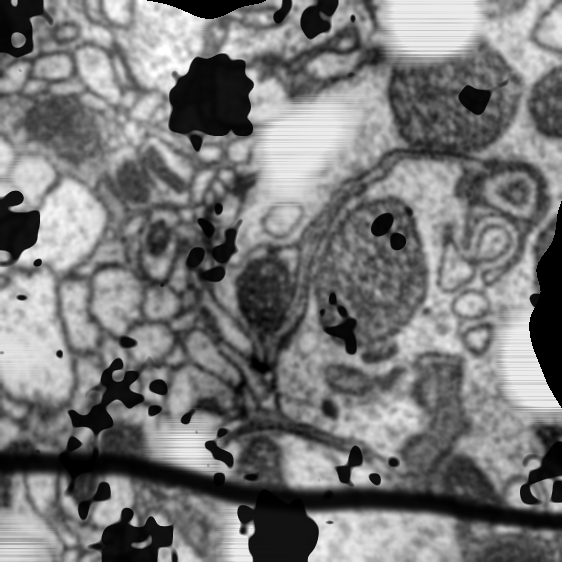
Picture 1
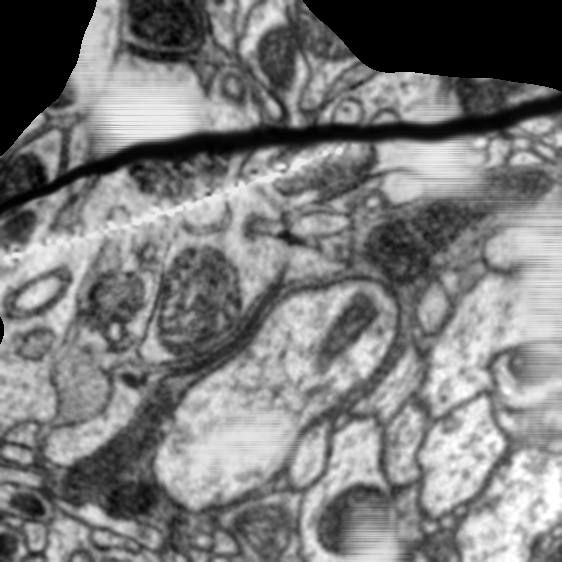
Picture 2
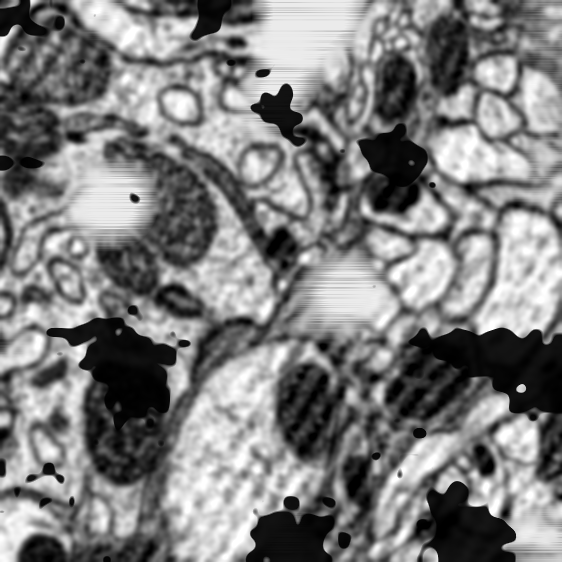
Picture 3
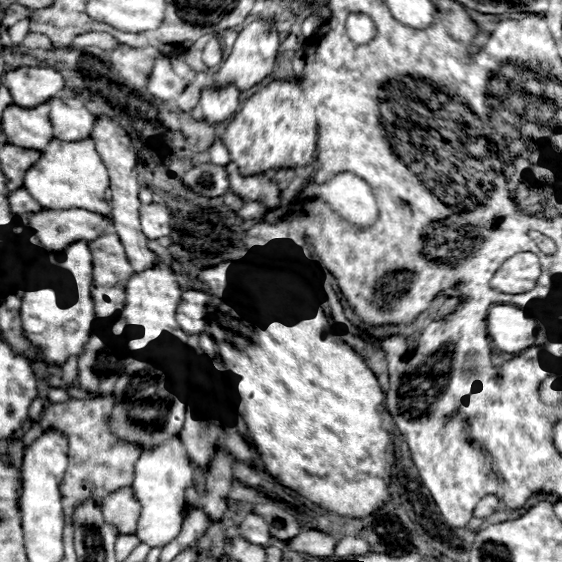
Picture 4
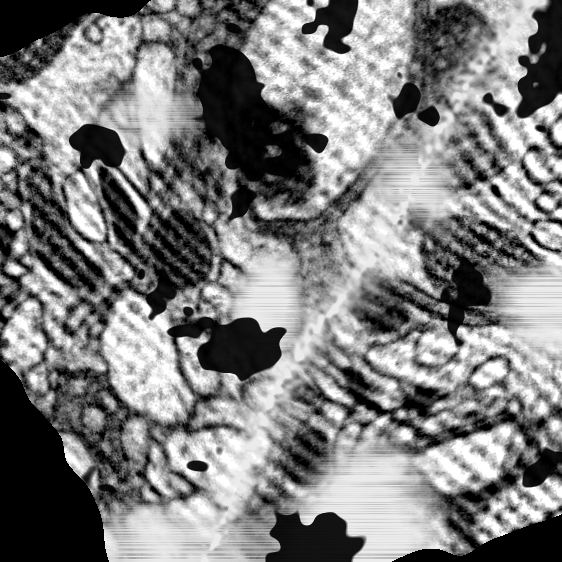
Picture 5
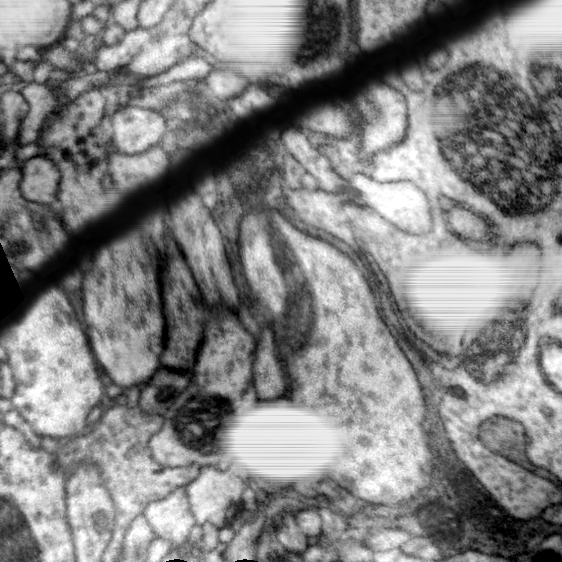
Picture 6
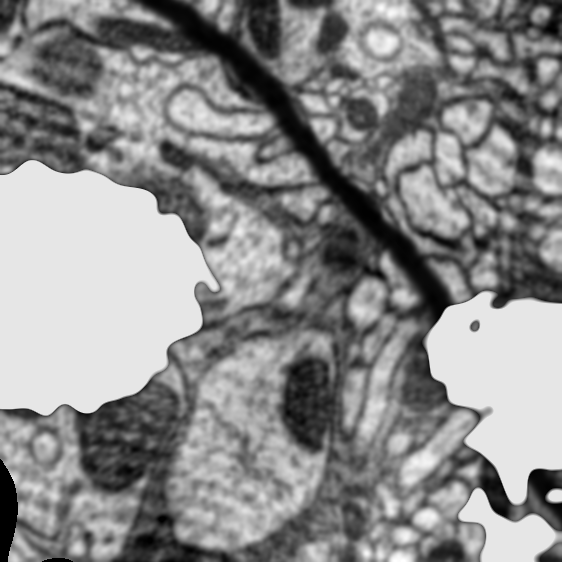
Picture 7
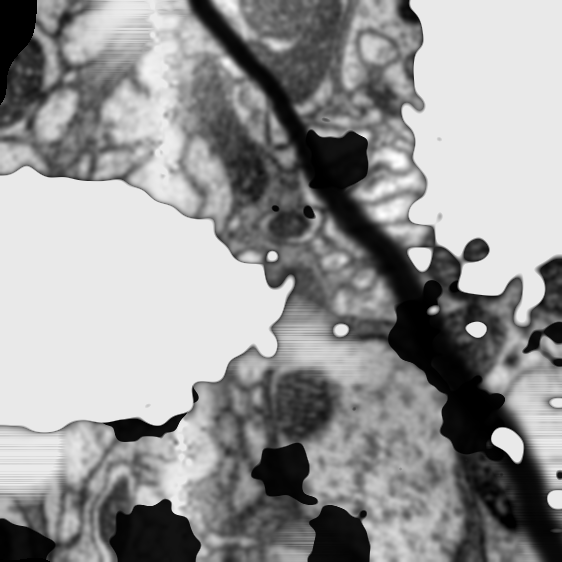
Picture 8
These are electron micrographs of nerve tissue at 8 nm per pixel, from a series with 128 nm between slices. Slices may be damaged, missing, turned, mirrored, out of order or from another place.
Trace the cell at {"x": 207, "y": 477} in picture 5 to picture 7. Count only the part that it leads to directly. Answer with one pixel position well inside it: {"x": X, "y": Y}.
{"x": 429, "y": 207}

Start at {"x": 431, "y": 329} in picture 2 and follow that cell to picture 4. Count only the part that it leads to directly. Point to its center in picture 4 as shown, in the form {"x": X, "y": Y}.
{"x": 153, "y": 218}

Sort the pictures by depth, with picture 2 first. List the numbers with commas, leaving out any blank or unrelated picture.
2, 6, 4, 8, 7, 3, 5, 1

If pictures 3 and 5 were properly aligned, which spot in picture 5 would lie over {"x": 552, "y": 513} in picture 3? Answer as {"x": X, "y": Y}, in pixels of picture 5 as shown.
{"x": 15, "y": 126}

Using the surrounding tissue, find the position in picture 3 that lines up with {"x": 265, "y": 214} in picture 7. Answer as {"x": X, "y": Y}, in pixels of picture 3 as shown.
{"x": 251, "y": 233}

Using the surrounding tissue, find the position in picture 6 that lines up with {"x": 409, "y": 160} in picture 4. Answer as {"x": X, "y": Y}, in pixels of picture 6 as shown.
{"x": 470, "y": 168}

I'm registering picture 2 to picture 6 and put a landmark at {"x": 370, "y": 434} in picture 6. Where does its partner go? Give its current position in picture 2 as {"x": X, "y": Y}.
{"x": 205, "y": 461}

